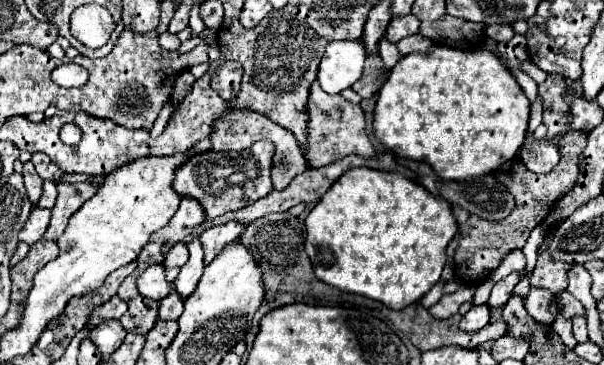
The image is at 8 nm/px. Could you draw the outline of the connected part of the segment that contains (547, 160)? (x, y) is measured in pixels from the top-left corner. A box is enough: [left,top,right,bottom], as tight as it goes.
[519,141,559,173]

